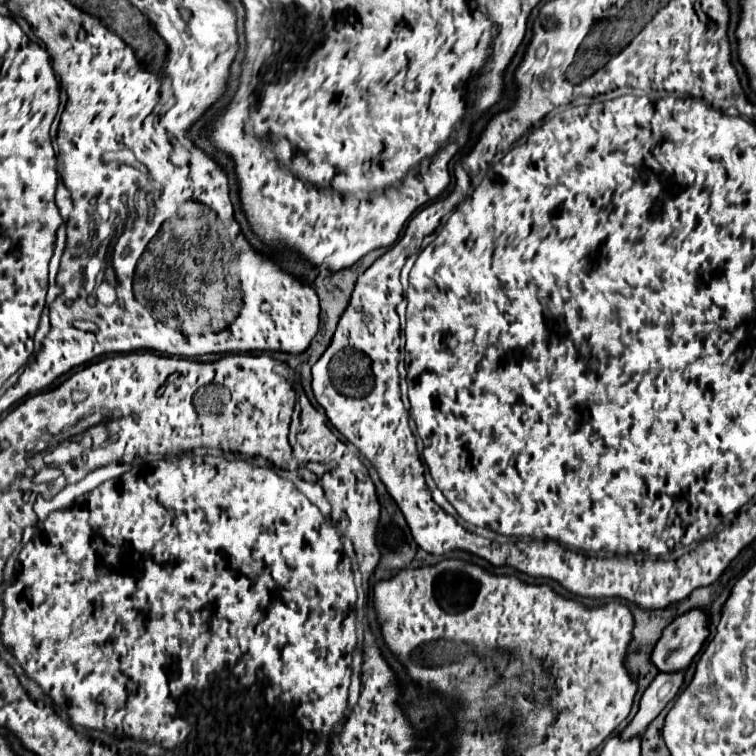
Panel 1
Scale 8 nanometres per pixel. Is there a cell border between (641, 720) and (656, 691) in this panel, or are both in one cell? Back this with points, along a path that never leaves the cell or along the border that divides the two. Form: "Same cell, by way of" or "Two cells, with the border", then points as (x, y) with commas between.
Same cell, by way of (648, 705)

